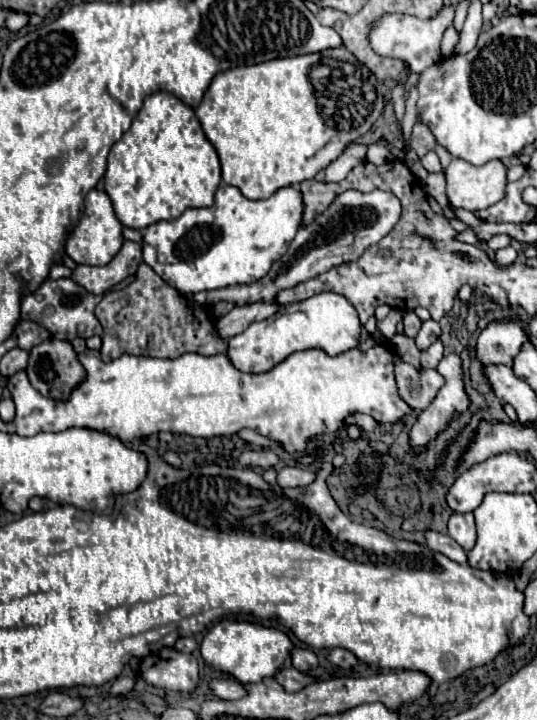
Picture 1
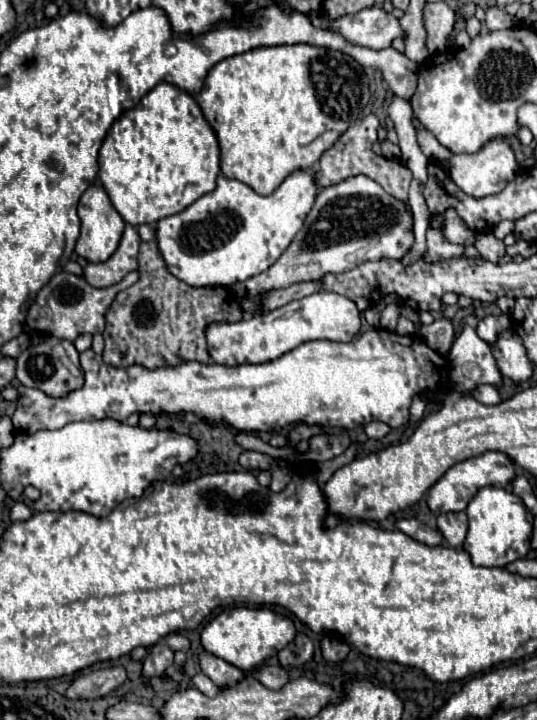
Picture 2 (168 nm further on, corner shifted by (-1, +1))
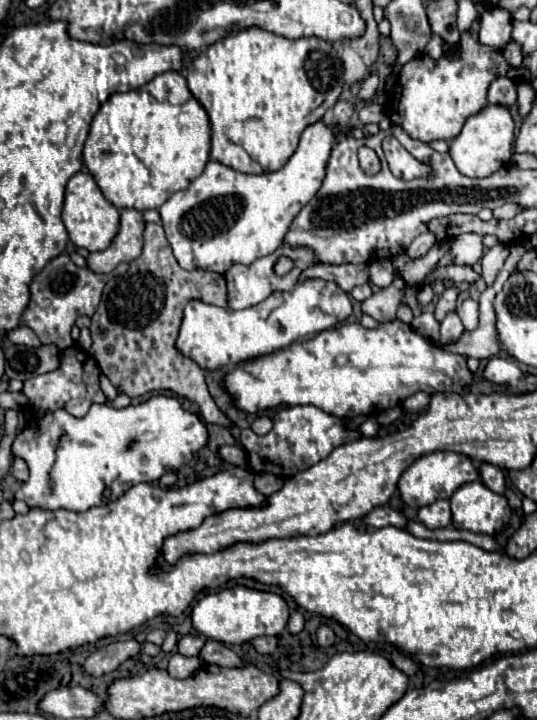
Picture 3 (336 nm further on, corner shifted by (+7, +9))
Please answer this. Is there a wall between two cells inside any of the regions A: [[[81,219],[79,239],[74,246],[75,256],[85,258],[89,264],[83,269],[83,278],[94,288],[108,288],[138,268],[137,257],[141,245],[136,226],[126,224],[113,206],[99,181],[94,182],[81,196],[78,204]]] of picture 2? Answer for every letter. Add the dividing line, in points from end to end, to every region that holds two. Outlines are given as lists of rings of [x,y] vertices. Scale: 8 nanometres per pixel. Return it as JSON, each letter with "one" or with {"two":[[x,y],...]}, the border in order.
{"A":{"two":[[126,224],[113,253],[104,261],[89,263]]}}

